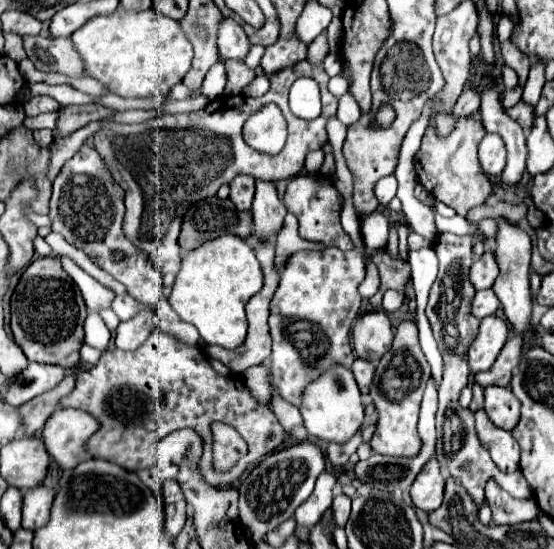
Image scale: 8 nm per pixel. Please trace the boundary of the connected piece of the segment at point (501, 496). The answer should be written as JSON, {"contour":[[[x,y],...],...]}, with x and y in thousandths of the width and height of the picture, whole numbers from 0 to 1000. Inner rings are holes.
{"contour":[[[881,872],[877,909],[884,916],[888,945],[895,956],[924,956],[924,953],[960,949],[971,931],[964,909],[942,913],[942,909],[917,902],[910,891],[903,891],[895,872]]]}

